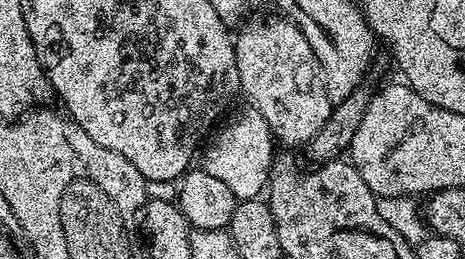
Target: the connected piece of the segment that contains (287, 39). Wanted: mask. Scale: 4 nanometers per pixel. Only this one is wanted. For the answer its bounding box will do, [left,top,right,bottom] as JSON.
[235,17,334,148]

